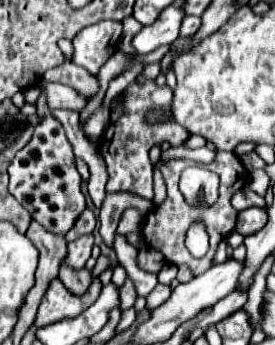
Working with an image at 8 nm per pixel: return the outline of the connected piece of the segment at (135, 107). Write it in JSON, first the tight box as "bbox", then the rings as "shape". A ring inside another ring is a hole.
{"bbox":[97,80,189,198],"shape":[[[153,80],[145,82],[145,84],[137,84],[133,82],[125,92],[125,114],[113,122],[103,136],[97,142],[99,154],[103,156],[107,170],[109,170],[109,182],[107,182],[107,190],[115,192],[115,190],[129,190],[135,192],[143,198],[153,198],[153,168],[149,162],[149,148],[153,144],[161,144],[161,142],[171,142],[171,146],[179,146],[189,132],[185,128],[179,128],[179,124],[175,124],[175,120],[171,120],[171,112],[167,112],[167,108],[171,108],[171,100],[173,100],[173,90],[169,86],[155,86]],[[153,110],[161,110],[167,118],[151,124],[147,120],[147,116]]]}

